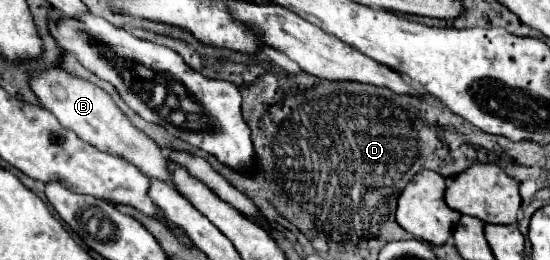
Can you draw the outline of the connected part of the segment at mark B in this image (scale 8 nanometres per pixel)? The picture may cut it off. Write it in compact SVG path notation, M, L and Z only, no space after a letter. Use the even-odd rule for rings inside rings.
M56 68L56 70L46 70L46 72L38 74L36 78L32 78L32 90L38 96L40 104L46 110L50 110L64 128L76 132L78 138L82 138L88 144L94 144L98 150L124 158L126 162L130 162L138 170L142 170L148 178L156 178L156 180L166 182L168 186L176 188L176 184L172 182L172 176L168 172L168 160L162 154L162 148L154 140L150 140L144 132L140 132L120 112L120 108L112 102L112 98L102 88L68 74L64 68Z

